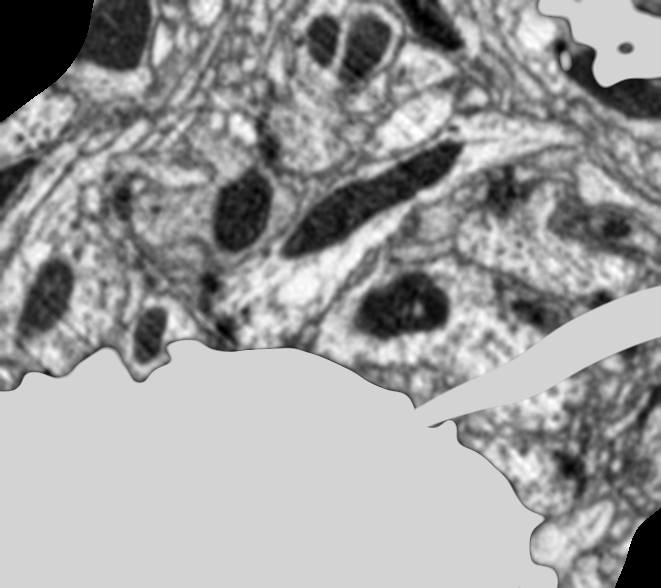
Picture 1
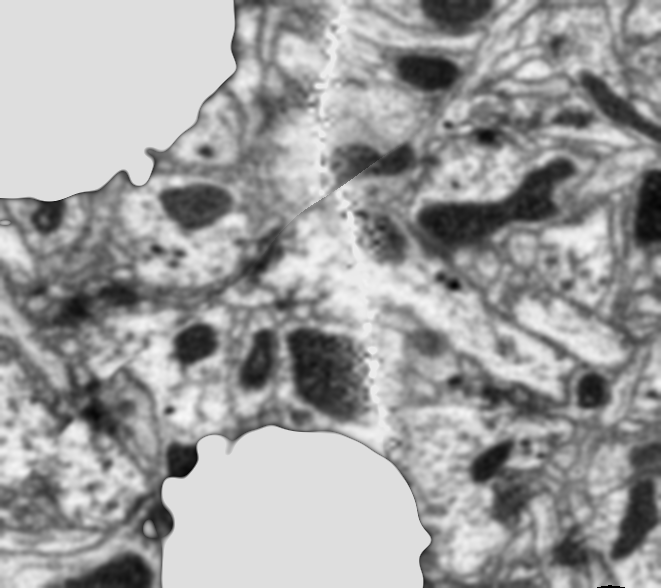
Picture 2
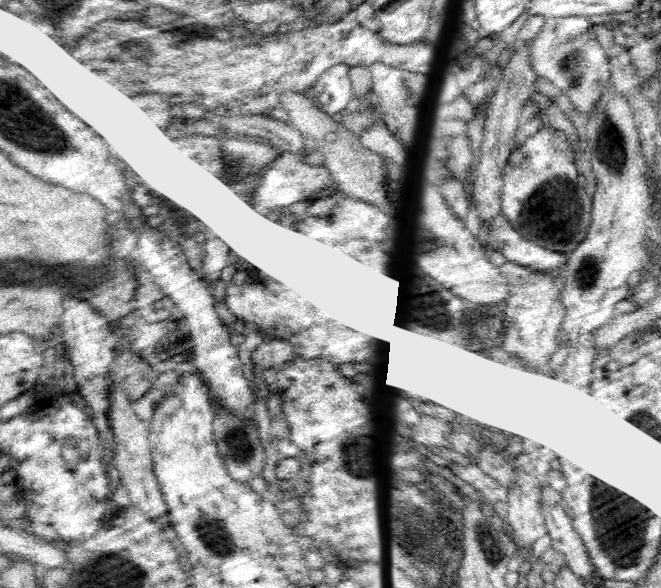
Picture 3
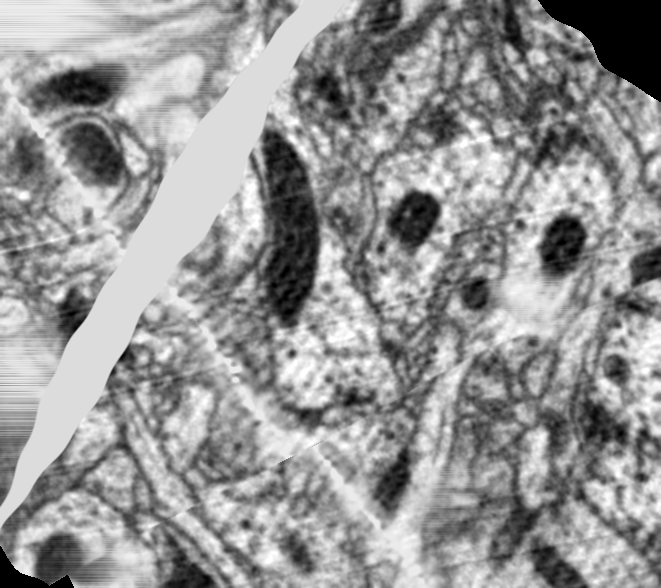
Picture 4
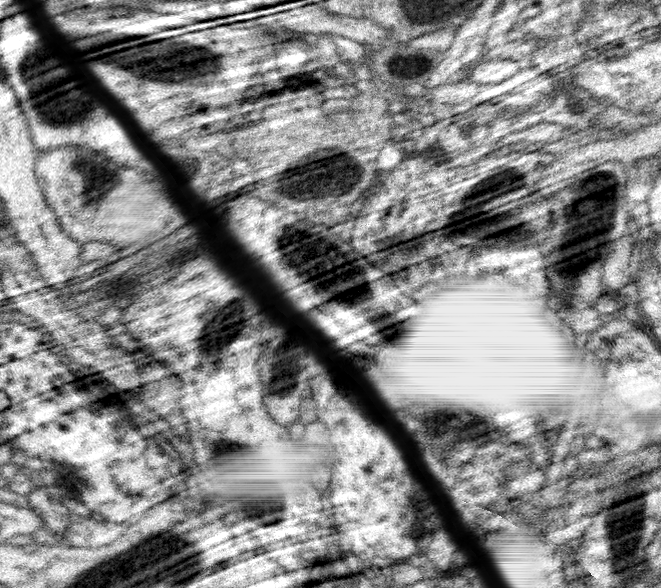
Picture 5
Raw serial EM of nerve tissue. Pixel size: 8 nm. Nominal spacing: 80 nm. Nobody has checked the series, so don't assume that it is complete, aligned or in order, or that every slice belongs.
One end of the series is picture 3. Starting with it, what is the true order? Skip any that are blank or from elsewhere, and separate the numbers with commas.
3, 4, 1, 5, 2

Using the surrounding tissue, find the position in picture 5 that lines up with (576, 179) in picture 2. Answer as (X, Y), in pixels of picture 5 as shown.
(510, 191)

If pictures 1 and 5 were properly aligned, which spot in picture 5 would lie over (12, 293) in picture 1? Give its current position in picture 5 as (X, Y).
(156, 29)

